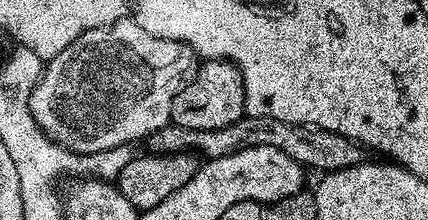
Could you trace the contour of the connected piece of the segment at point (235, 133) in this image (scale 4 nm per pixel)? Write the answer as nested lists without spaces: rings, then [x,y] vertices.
[[[245,115],[235,124],[215,130],[185,129],[170,122],[155,133],[149,135],[145,142],[146,149],[154,154],[177,154],[196,150],[204,157],[218,158],[230,155],[249,147],[273,147],[286,152],[302,166],[321,170],[322,173],[339,171],[343,168],[360,165],[364,161],[364,149],[352,138],[330,130],[318,130],[316,127],[287,124],[286,121],[272,119],[267,116],[251,117]]]

